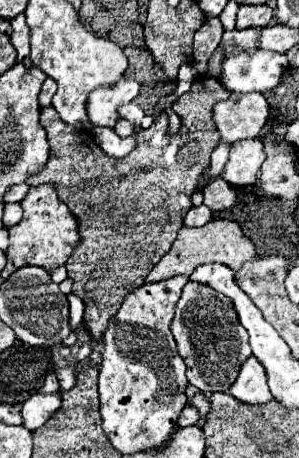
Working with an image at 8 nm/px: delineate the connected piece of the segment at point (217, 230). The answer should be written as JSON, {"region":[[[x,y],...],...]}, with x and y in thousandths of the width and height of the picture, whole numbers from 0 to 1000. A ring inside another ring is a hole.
{"region":[[[716,476],[716,480],[702,480],[696,489],[682,489],[669,498],[635,498],[629,507],[595,507],[595,520],[582,524],[575,541],[508,585],[488,616],[535,616],[535,611],[555,611],[555,607],[595,603],[595,598],[635,603],[656,581],[689,576],[689,572],[742,572],[742,576],[763,576],[789,594],[789,590],[803,590],[803,581],[829,563],[849,563],[849,559],[856,559],[849,533],[816,515],[796,485],[749,480],[749,476]]]}

